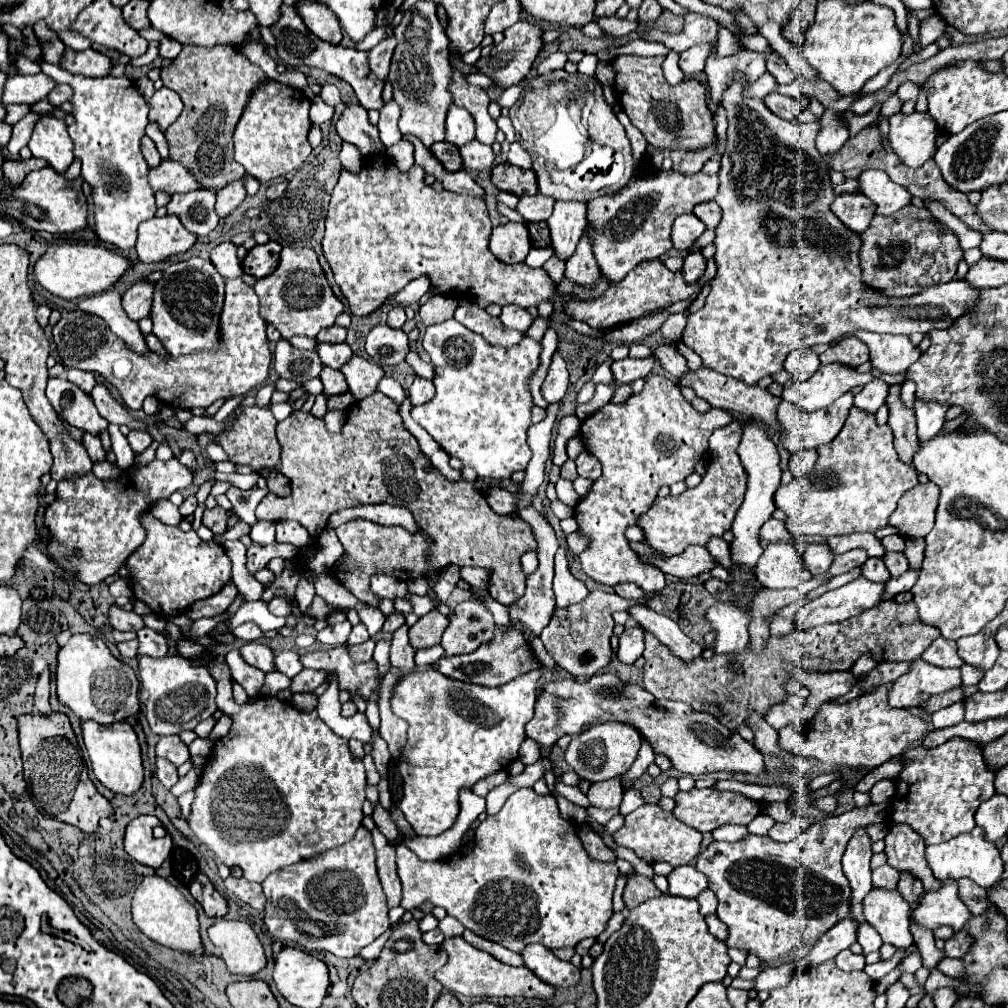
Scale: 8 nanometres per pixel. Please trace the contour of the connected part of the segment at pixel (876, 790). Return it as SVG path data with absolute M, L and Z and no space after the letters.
M879 780L879 782L869 790L871 804L883 804L885 800L891 800L891 798L893 798L893 792L895 792L895 784L893 784L891 780Z

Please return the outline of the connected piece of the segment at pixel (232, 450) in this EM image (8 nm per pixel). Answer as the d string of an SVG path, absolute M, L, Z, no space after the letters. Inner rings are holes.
M237 406L229 414L227 420L229 420L229 428L225 432L219 432L215 436L215 440L229 454L231 462L251 464L255 470L275 468L279 464L281 448L279 448L279 442L277 442L277 436L275 436L277 420L267 406L265 408L261 408L261 406Z

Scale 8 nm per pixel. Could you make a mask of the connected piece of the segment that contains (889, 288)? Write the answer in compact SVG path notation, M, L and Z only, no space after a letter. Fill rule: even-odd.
M903 208L893 216L873 216L869 228L861 234L861 272L865 284L869 288L877 288L889 296L915 296L923 286L939 284L945 276L945 282L951 282L957 272L957 264L963 258L963 250L959 246L957 236L947 230L947 234L939 234L941 224L925 222L921 212L927 208ZM920 240L922 245L917 245ZM919 246L919 252L917 252Z

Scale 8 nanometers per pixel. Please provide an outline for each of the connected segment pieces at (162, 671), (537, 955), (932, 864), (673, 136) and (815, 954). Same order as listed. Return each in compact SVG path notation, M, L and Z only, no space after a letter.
M183 656L139 658L139 698L147 708L147 722L159 736L193 730L201 720L209 718L215 706L215 680L207 668L193 668Z
M543 944L527 946L521 956L525 966L553 988L573 988L581 980L579 968L575 968L571 962L559 960L551 950L545 950Z
M973 828L971 832L965 832L961 836L955 836L947 842L941 842L937 846L927 848L927 864L933 870L933 876L937 880L959 880L959 878L969 878L977 886L989 888L997 884L997 880L1003 874L1003 860L999 856L999 850L995 848L993 842L987 842L983 838L981 828Z
M623 54L613 60L613 88L623 112L631 118L633 126L641 130L651 146L663 150L699 150L715 142L715 122L707 108L705 86L697 80L683 80L677 86L669 86L663 78L661 64L661 56L645 58L637 54Z
M851 918L841 920L841 924L835 924L829 932L825 932L825 936L821 936L821 940L817 940L817 944L805 956L805 960L795 962L796 972L801 973L805 968L817 966L835 958L841 950L849 948L857 940L855 934L857 934L857 922L853 922Z

